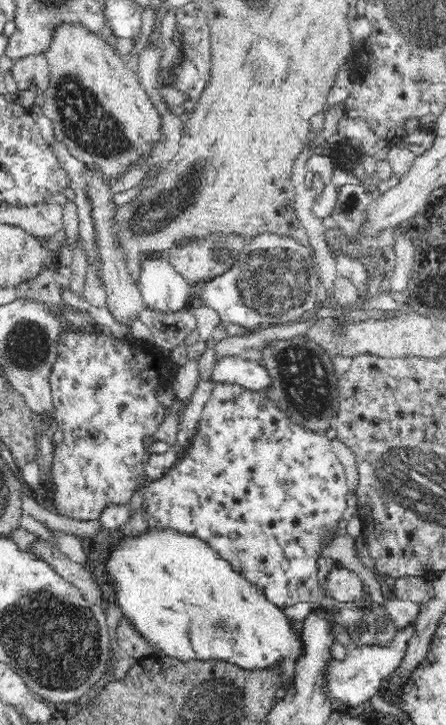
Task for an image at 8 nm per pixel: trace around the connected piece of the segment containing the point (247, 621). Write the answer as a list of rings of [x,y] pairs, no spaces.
[[[161,530],[158,533],[142,533],[136,537],[126,537],[119,541],[116,548],[110,552],[110,559],[106,563],[107,572],[110,580],[115,582],[115,590],[119,606],[123,614],[129,618],[133,626],[145,637],[153,646],[158,649],[163,656],[178,658],[178,661],[189,661],[190,659],[199,659],[204,662],[226,662],[242,669],[265,671],[273,669],[292,670],[295,664],[303,660],[306,656],[307,648],[304,647],[304,637],[298,632],[292,624],[290,617],[284,615],[284,610],[279,606],[272,604],[249,580],[240,576],[223,558],[218,556],[215,550],[212,550],[206,542],[193,536],[182,533],[176,533],[174,530]]]

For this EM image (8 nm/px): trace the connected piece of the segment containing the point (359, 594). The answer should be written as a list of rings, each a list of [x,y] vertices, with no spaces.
[[[333,568],[324,585],[325,594],[334,597],[338,602],[356,602],[364,598],[364,585],[354,571]]]

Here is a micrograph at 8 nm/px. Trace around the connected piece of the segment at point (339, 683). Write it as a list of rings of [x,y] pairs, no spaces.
[[[413,627],[397,631],[394,644],[388,647],[377,645],[353,645],[348,655],[341,659],[331,658],[325,660],[325,666],[321,676],[325,686],[324,693],[329,700],[344,702],[350,707],[356,707],[370,700],[382,690],[384,682],[391,676],[394,670],[399,668],[402,656],[404,655],[407,641],[413,636]]]

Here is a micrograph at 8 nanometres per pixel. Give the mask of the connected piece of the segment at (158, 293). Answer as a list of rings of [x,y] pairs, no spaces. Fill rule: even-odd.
[[[152,257],[144,262],[143,272],[139,278],[139,292],[147,309],[163,313],[175,313],[192,308],[192,291],[184,277],[166,259]]]

